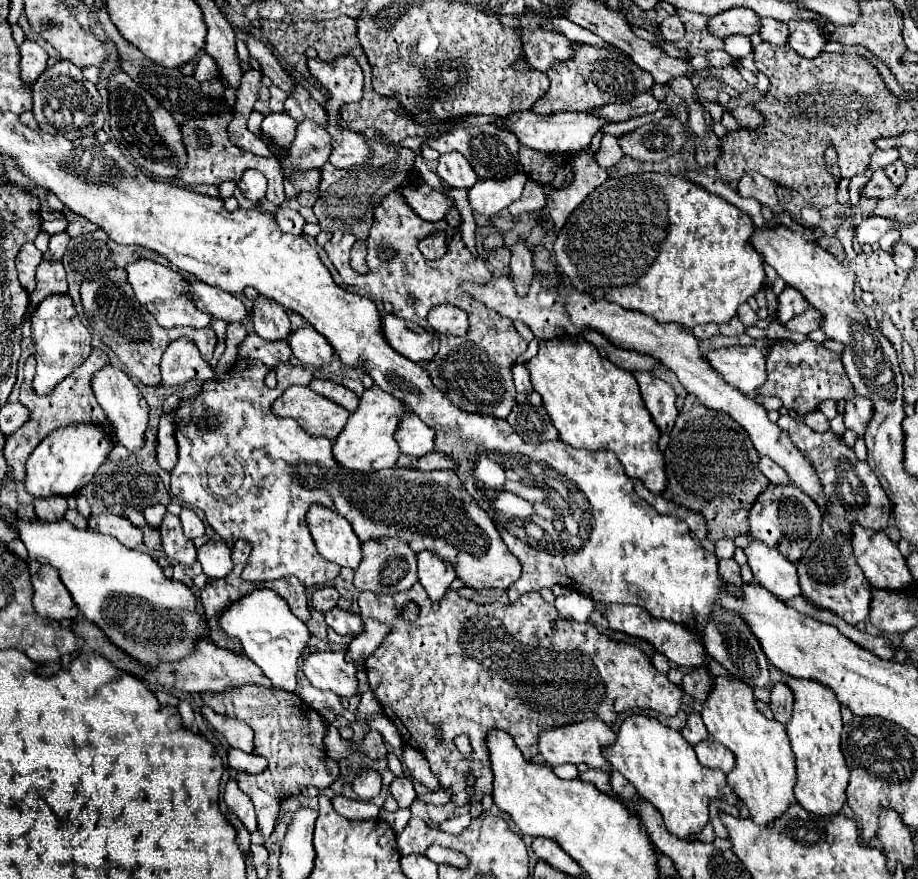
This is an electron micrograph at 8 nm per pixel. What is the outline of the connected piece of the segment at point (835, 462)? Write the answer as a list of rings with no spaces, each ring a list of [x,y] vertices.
[[[782,414],[776,424],[780,426],[780,430],[788,432],[792,444],[802,454],[806,454],[808,462],[814,466],[822,482],[822,490],[826,498],[826,512],[822,514],[822,532],[798,562],[798,578],[800,578],[802,594],[818,608],[830,610],[854,626],[856,622],[868,618],[872,594],[870,594],[870,584],[862,574],[862,570],[858,568],[856,556],[852,554],[850,526],[860,524],[868,530],[884,530],[892,514],[892,502],[884,494],[872,468],[866,462],[858,460],[842,438],[834,436],[830,430],[824,434],[814,432],[806,424],[792,420],[788,414]]]

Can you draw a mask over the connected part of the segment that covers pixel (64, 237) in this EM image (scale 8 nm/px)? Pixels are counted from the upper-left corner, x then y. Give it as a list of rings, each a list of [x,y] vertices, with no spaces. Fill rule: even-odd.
[[[66,232],[54,234],[54,236],[50,238],[50,248],[48,248],[48,252],[44,254],[44,258],[48,258],[48,260],[60,260],[60,258],[64,256],[64,252],[66,252],[68,240],[70,240],[70,236],[68,236]]]

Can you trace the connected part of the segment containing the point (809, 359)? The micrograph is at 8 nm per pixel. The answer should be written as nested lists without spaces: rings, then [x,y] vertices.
[[[788,340],[776,342],[766,356],[766,372],[768,372],[768,378],[764,386],[756,390],[756,394],[776,396],[782,400],[786,410],[796,410],[800,414],[816,412],[824,400],[838,402],[838,400],[848,400],[856,396],[844,372],[844,366],[840,362],[840,354],[826,350],[818,342],[810,342],[810,340],[804,344],[794,344]]]

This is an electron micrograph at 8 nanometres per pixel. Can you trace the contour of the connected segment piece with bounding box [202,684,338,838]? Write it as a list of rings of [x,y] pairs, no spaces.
[[[242,686],[224,690],[220,694],[202,694],[202,702],[214,712],[246,722],[254,730],[254,752],[268,758],[268,768],[262,774],[238,772],[240,788],[252,798],[258,814],[258,828],[268,838],[278,818],[280,800],[284,796],[296,796],[306,786],[328,788],[338,778],[338,762],[326,756],[322,738],[326,734],[326,722],[322,716],[306,706],[294,692],[264,688],[264,686]]]

